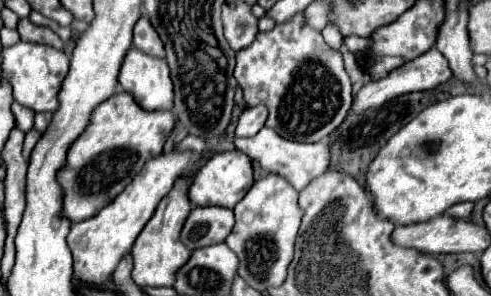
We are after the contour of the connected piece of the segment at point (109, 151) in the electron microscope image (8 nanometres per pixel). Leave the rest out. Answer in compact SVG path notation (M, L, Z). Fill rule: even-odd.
M117 92L99 104L83 136L67 152L67 164L59 172L59 184L65 190L63 214L71 222L87 220L107 206L141 172L147 160L159 156L167 136L173 132L175 118L167 110L143 110L133 94Z

